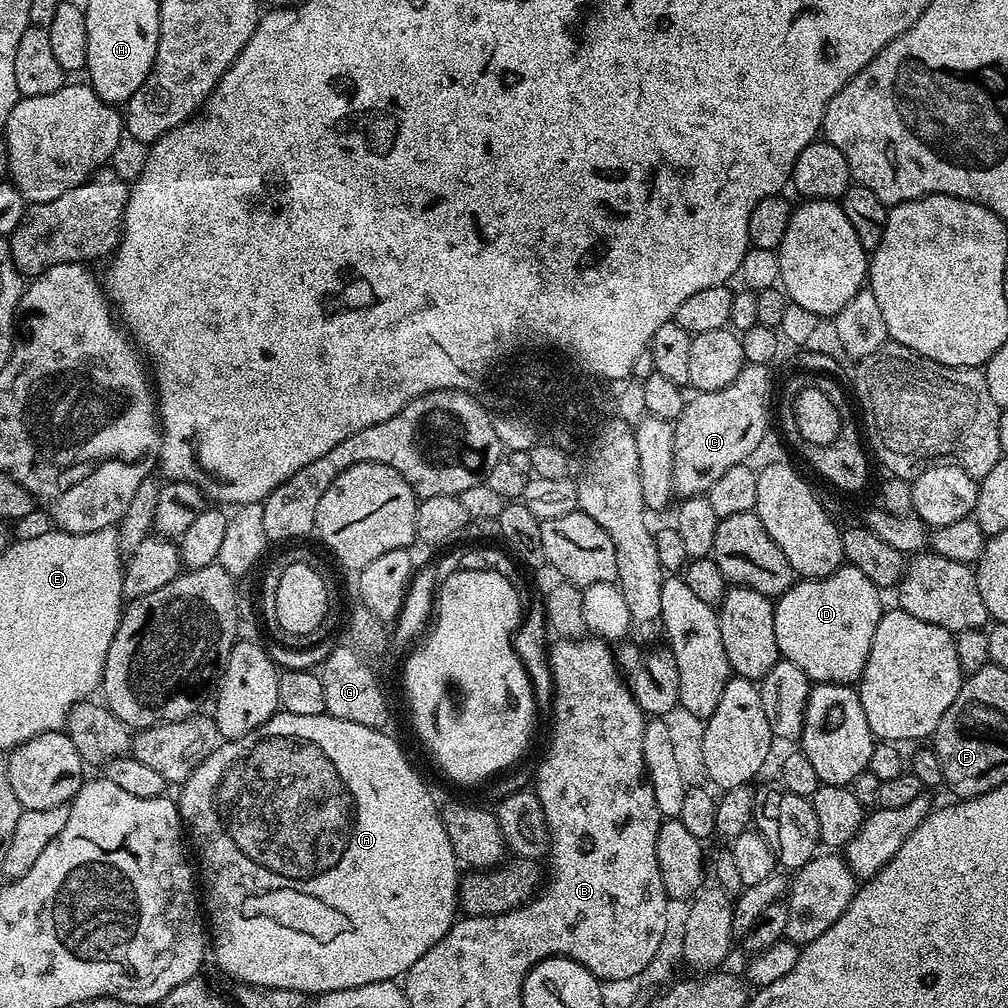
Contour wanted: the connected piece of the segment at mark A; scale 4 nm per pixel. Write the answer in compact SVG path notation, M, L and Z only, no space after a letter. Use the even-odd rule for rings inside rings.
M280 710L262 726L258 726L258 730L250 730L250 734L246 734L237 740L224 740L196 767L194 774L190 774L190 778L184 781L179 789L179 792L181 791L180 796L178 795L180 819L184 821L184 826L191 843L192 840L196 843L194 856L198 861L199 875L202 877L202 896L206 901L206 920L210 925L210 952L211 955L212 952L216 955L217 966L226 975L233 976L236 980L241 980L239 982L241 985L266 989L285 988L286 990L298 990L305 994L319 994L322 992L333 992L334 990L350 990L354 986L366 986L370 982L396 980L408 973L410 966L414 966L414 962L418 962L418 958L422 958L422 954L426 954L426 950L430 950L430 946L437 944L452 929L453 924L456 923L458 919L458 897L460 894L462 868L456 859L456 851L450 842L450 834L446 834L446 826L444 825L441 809L439 807L436 809L436 800L432 797L431 790L424 785L423 778L416 773L415 766L408 761L408 756L400 749L399 742L394 737L387 736L388 734L387 731L378 728L358 726L358 722L346 722L327 714L323 716L290 714Z

